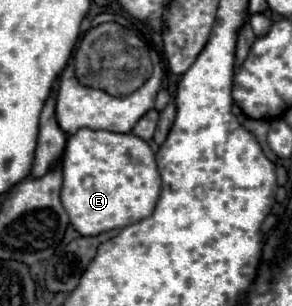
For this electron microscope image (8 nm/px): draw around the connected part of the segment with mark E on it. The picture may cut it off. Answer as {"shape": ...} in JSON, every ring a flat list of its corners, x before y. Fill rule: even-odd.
{"shape":[[81,128,67,140,61,202,81,236,95,236,147,218,161,192,161,176,149,144,129,134]]}

